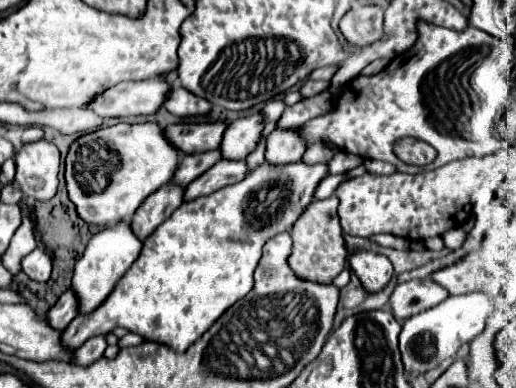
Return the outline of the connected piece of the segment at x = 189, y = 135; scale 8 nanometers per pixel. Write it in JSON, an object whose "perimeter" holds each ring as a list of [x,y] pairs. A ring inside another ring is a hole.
{"perimeter":[[[180,122],[166,128],[168,140],[182,152],[206,152],[220,148],[222,134],[226,130],[226,122]]]}

